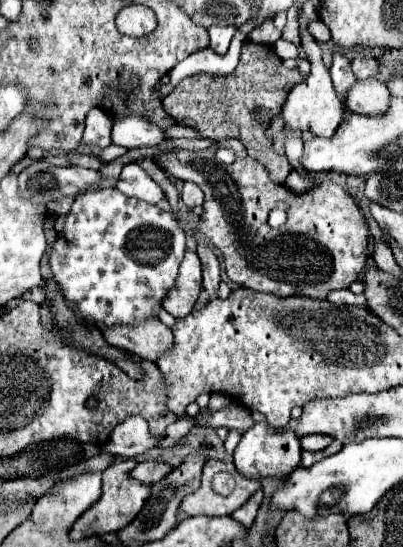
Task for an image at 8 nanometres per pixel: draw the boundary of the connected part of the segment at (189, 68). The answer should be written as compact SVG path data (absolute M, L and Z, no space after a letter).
M240 30L234 34L232 38L232 44L228 48L228 52L222 56L222 54L216 54L214 50L210 48L204 48L204 50L198 50L194 54L190 54L186 60L178 62L172 72L170 72L170 84L162 86L158 96L164 98L166 94L170 94L174 90L174 86L188 78L188 76L194 76L194 74L210 74L210 76L226 76L230 72L234 72L236 64L238 64L238 58L240 58L240 48L242 44L247 41L247 35L242 34Z

